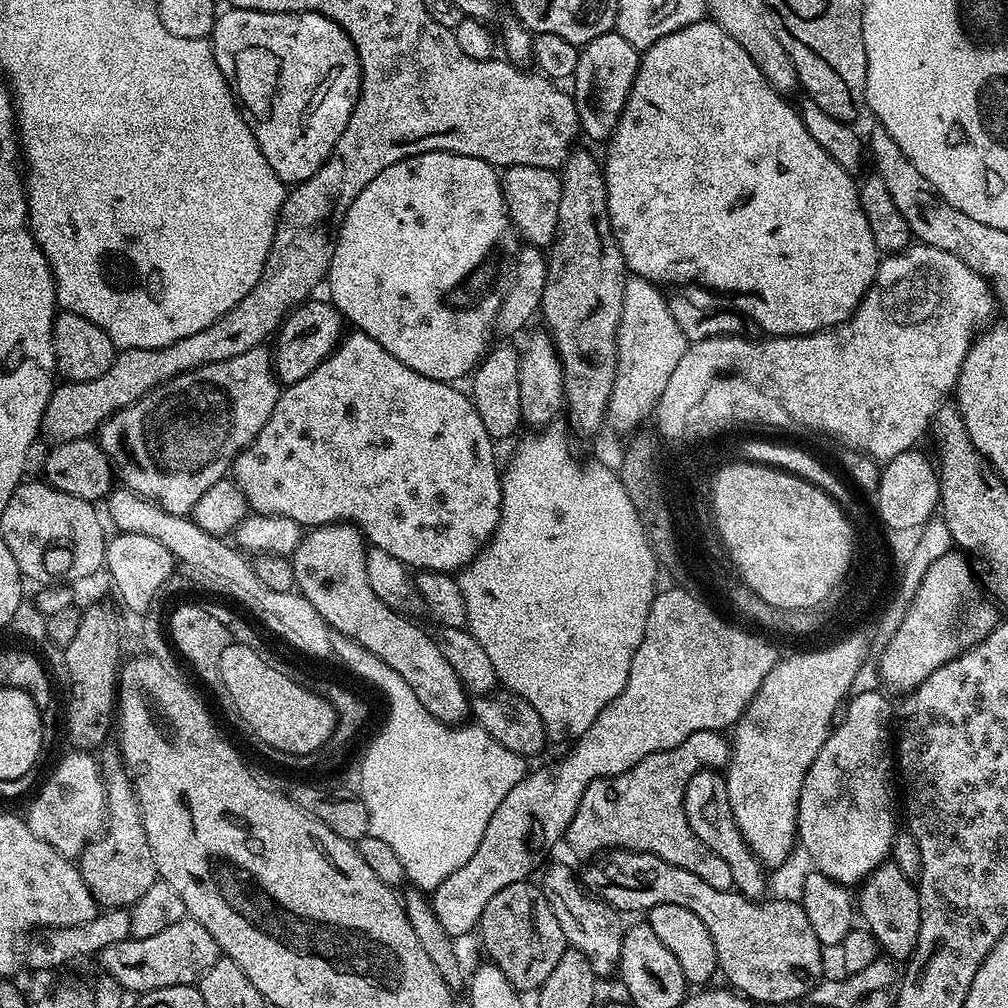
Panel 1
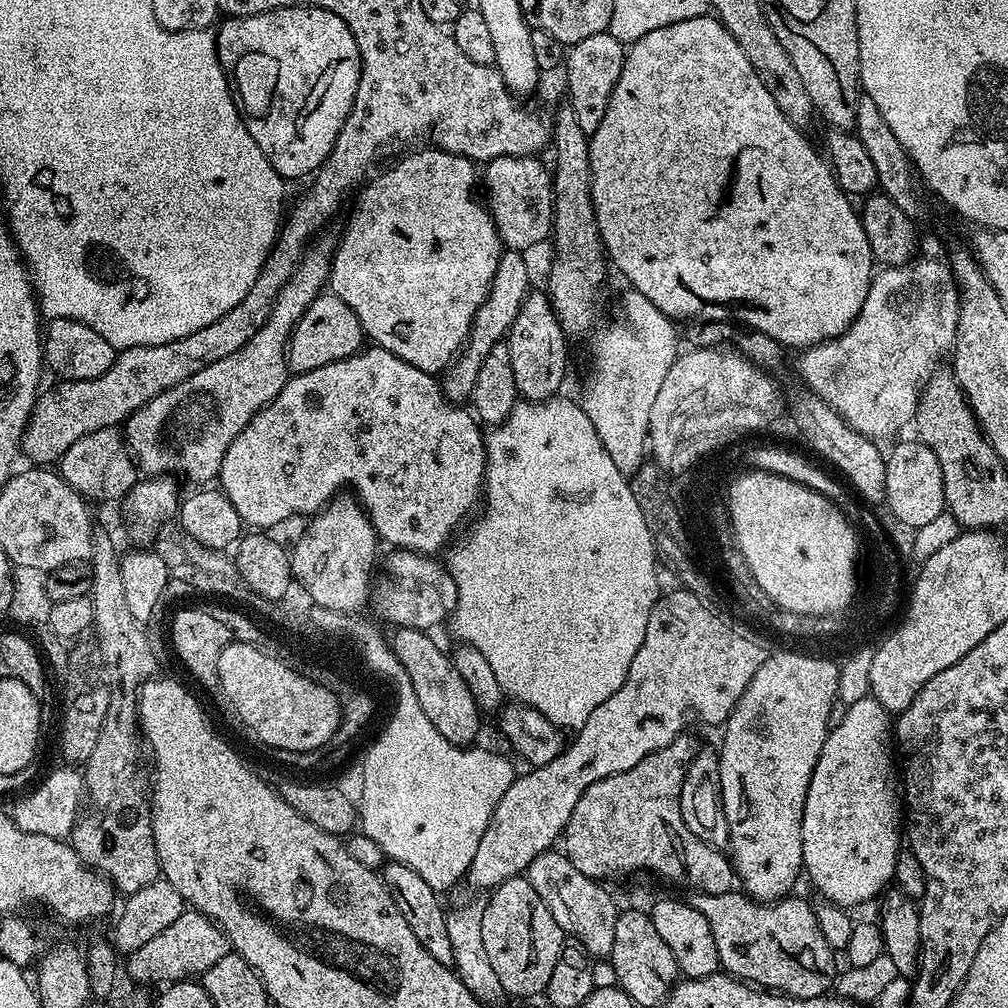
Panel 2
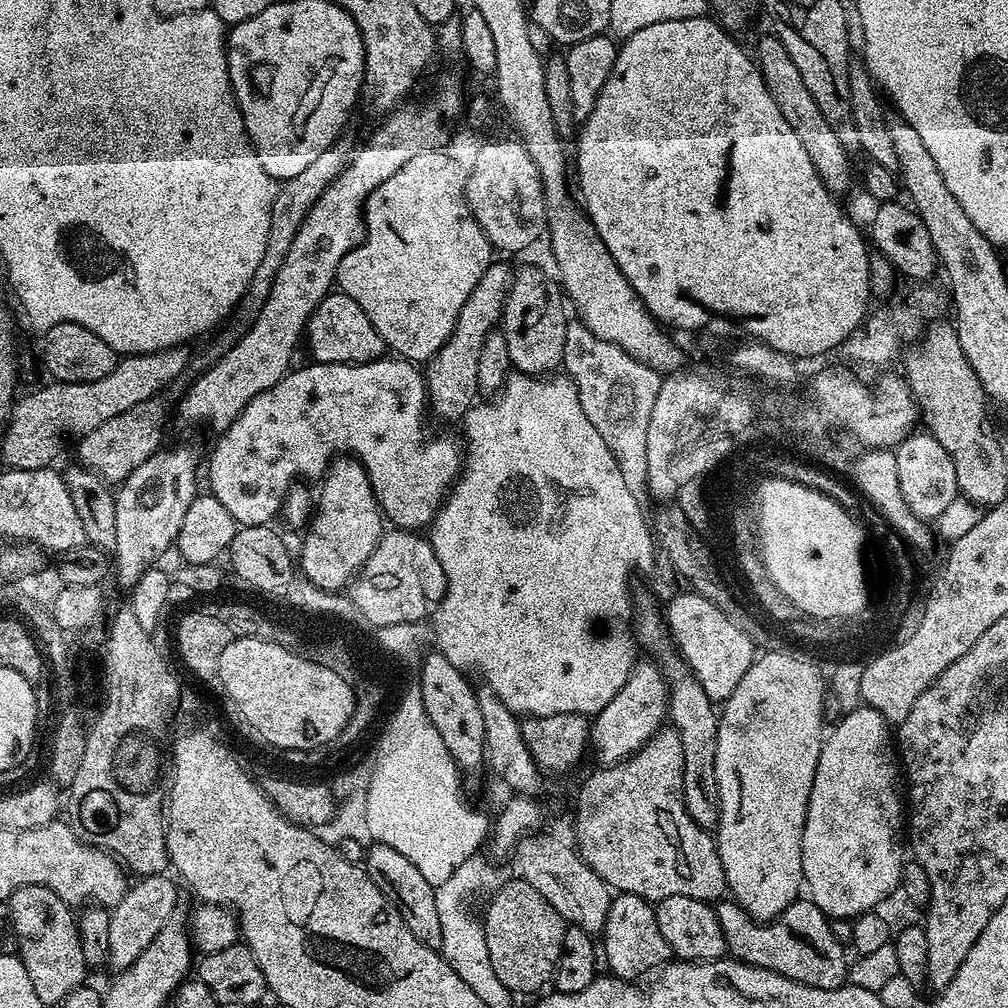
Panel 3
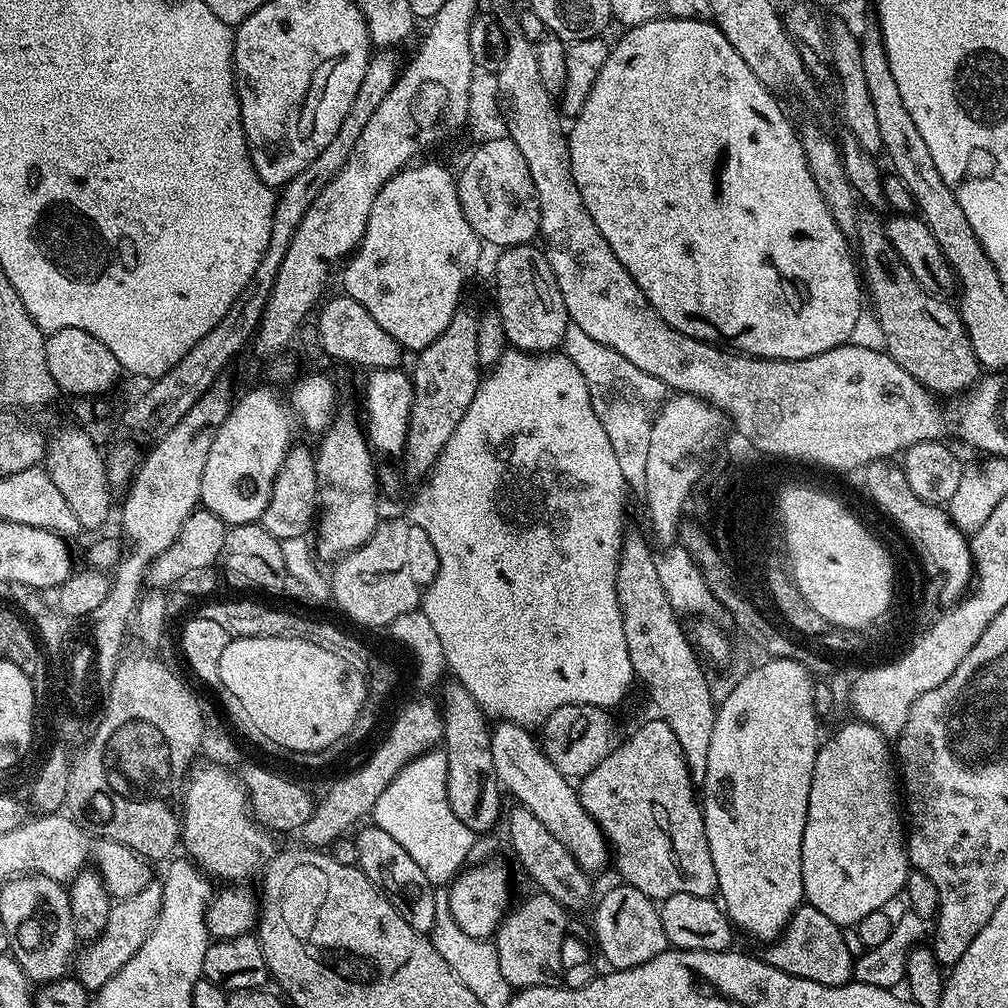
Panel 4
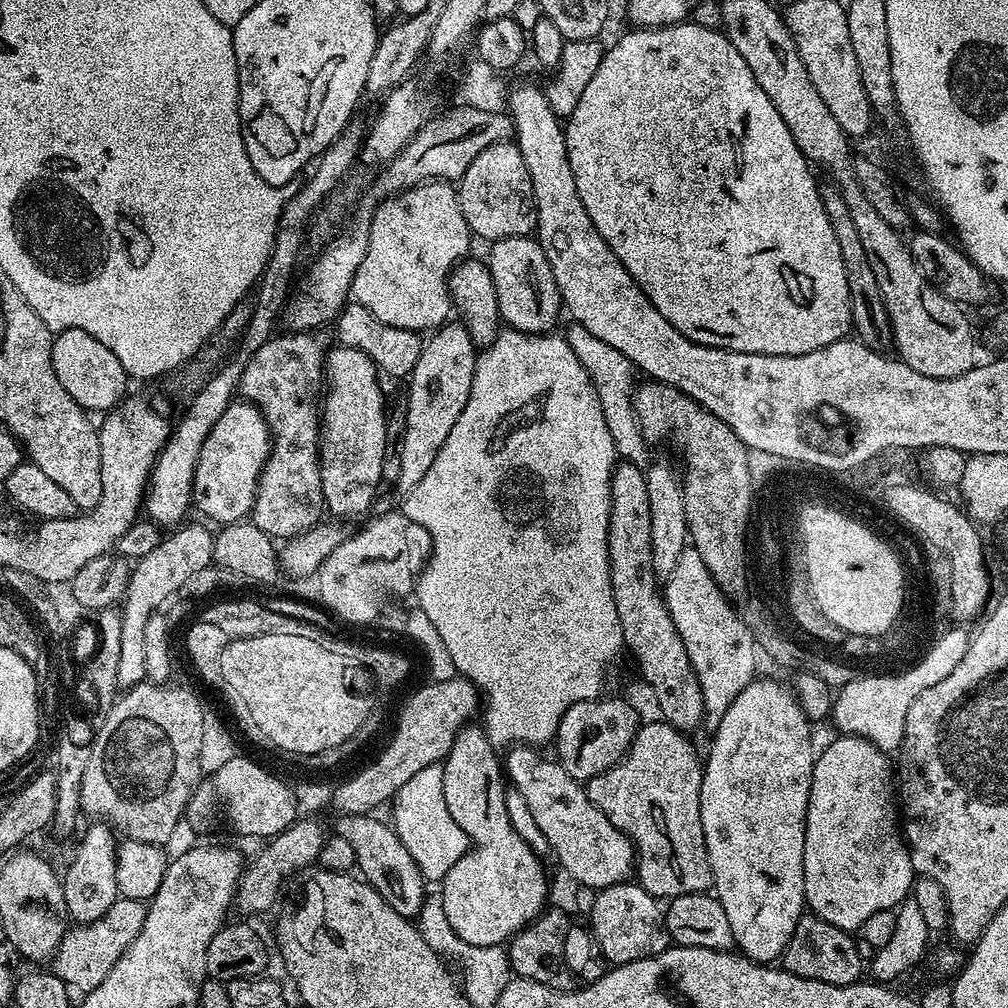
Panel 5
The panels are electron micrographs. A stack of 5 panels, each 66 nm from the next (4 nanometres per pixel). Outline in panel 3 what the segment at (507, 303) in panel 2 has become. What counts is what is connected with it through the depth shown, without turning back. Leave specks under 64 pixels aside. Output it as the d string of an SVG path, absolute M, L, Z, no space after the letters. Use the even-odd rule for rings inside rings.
M493 262L489 264L486 274L478 278L478 286L470 290L470 298L462 305L458 313L458 322L450 338L427 361L424 373L424 387L428 389L428 408L440 420L463 421L464 415L477 403L480 387L478 386L478 358L482 354L482 342L501 323L504 314L504 303L508 297L508 288L512 285L511 267Z

